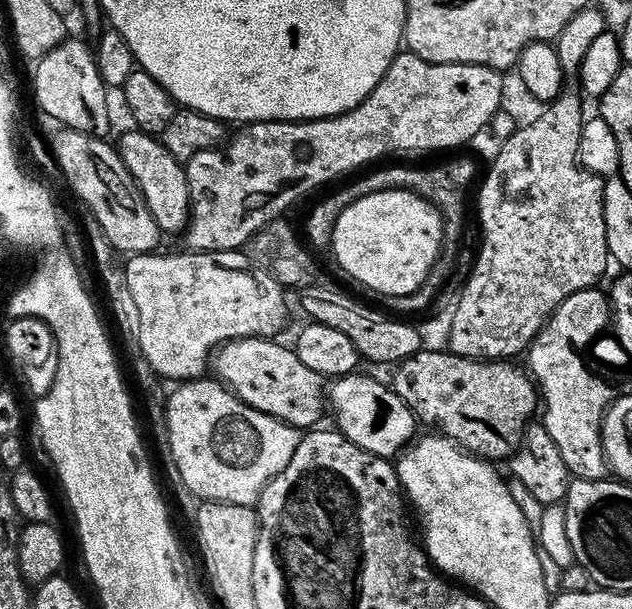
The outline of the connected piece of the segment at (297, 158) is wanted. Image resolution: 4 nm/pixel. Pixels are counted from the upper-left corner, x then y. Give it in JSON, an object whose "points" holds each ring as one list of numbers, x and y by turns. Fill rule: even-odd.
{"points":[[400,52,382,80,378,80,375,88,353,110,336,114,333,118,310,118,306,122,250,122,241,125,237,129,240,131,233,138,231,135,223,148,198,152,184,167,192,201,192,217,188,219,186,231,187,249,192,252,239,251,267,222,281,217,285,213,283,210,290,209,299,198,306,197,319,186,327,187,367,167,372,164,367,162,383,154,396,154,399,150,452,150,455,146,466,145,483,126,485,129,491,123,492,117,501,109,504,82,500,78,503,78,501,71,488,66,430,64,418,56],[291,182,292,190,280,190]]}

